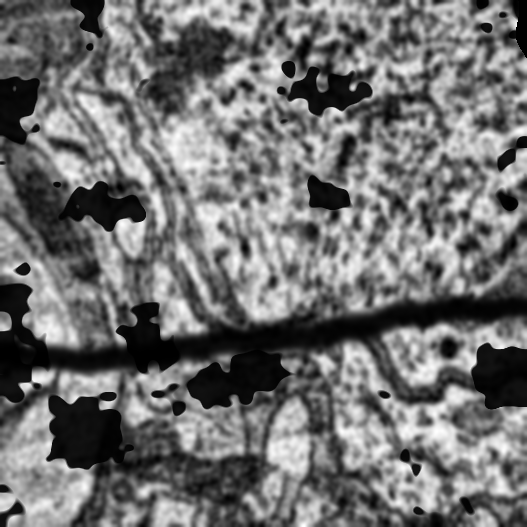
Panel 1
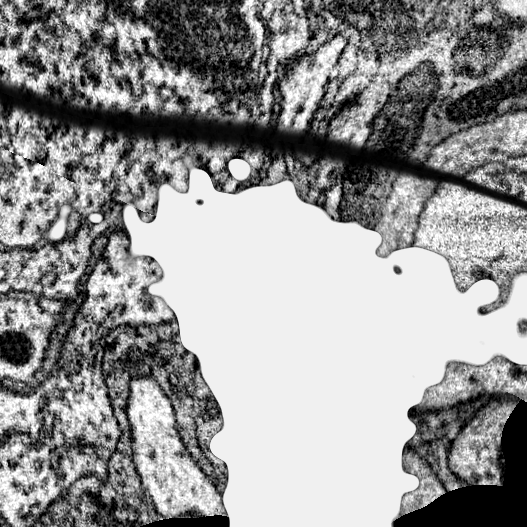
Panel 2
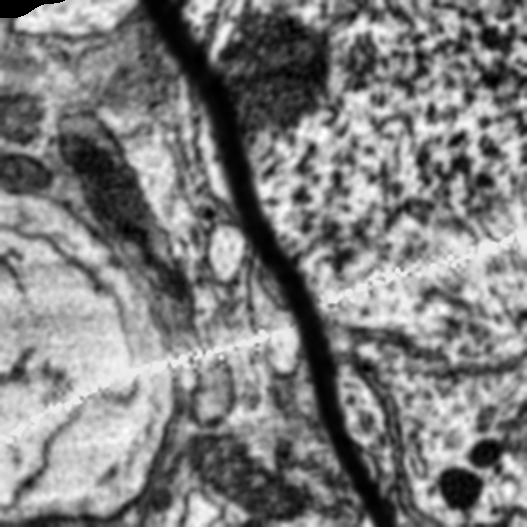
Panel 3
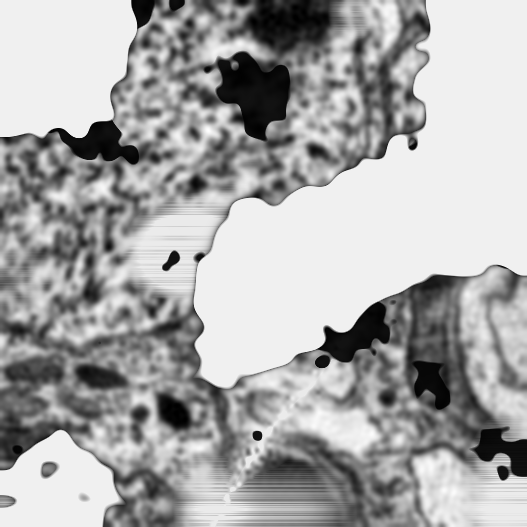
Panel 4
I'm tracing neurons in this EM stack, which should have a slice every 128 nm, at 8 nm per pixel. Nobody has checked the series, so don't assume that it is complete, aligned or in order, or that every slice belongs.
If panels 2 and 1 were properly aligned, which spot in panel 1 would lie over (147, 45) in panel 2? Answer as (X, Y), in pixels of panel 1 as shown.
(238, 65)

